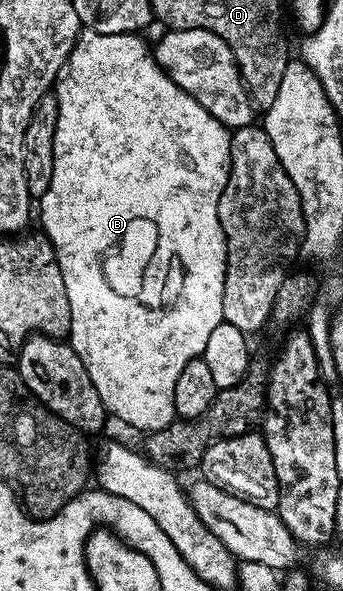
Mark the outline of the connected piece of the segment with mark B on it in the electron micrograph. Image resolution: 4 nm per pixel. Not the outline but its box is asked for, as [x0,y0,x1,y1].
[38,29,230,433]

